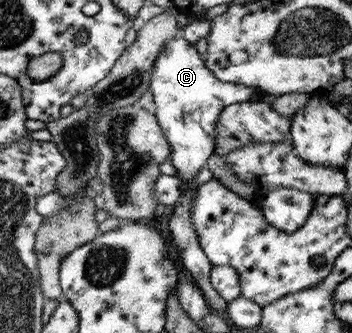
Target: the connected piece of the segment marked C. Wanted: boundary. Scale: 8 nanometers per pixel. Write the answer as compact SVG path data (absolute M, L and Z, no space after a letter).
M182 34L170 39L163 52L154 63L154 70L150 77L150 91L153 94L153 103L156 107L158 122L162 131L171 143L171 161L177 169L176 176L182 179L184 185L192 185L196 175L202 167L205 167L207 159L213 155L217 142L217 123L223 109L234 103L246 102L251 99L262 99L263 93L255 91L252 87L238 83L227 83L214 75L214 72L206 66L205 59L200 55L196 47L187 43Z

